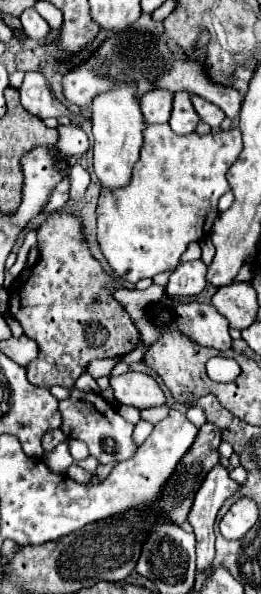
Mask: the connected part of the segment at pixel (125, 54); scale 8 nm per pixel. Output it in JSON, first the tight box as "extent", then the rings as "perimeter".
{"extent":[63,28,243,120],"perimeter":[[[137,28],[111,32],[101,42],[101,46],[95,52],[91,52],[87,60],[75,64],[63,76],[63,96],[71,104],[89,110],[95,94],[103,94],[103,90],[113,90],[113,86],[123,86],[127,82],[133,82],[137,84],[137,96],[143,96],[155,88],[163,88],[169,92],[185,90],[217,104],[227,118],[237,120],[243,96],[239,94],[239,90],[231,86],[217,86],[217,82],[211,82],[203,56],[207,44],[209,44],[209,32],[203,30],[193,46],[195,56],[187,56],[185,50],[179,48],[173,40],[169,40],[165,34],[151,34],[147,30],[137,30]]]}

